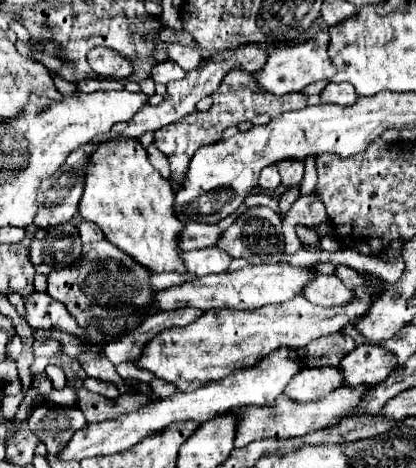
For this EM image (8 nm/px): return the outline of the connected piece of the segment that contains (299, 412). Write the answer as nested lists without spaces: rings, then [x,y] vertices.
[[[339,387],[331,391],[329,395],[311,401],[311,403],[295,403],[289,401],[289,397],[281,395],[277,397],[275,405],[271,407],[241,407],[241,409],[229,409],[229,413],[237,419],[237,431],[235,431],[235,447],[241,449],[257,439],[289,439],[289,437],[301,437],[307,433],[313,433],[317,429],[333,427],[341,421],[341,417],[357,405],[357,401],[363,399],[363,395],[369,389],[345,389]]]

